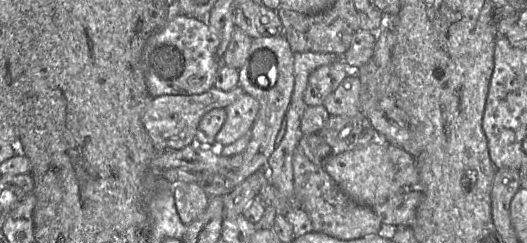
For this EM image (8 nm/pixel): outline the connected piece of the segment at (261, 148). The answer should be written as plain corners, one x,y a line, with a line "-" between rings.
282,36
259,37
253,40
248,58
239,69
239,85
245,93
259,103
259,112
250,131
248,145
243,152
243,164
226,175
228,193
254,173
265,169
269,157
276,148
275,140
285,120
294,89
294,52
287,39

